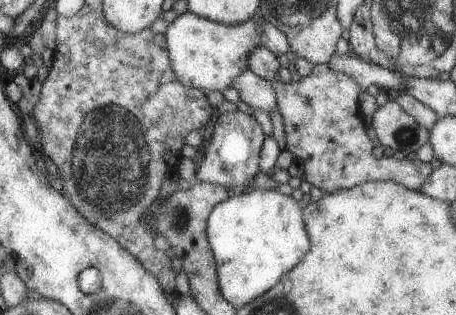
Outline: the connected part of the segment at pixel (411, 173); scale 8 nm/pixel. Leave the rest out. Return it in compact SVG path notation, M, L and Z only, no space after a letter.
M317 64L313 66L308 76L302 77L298 82L292 79L289 83L283 84L274 80L270 84L274 89L277 110L284 125L285 150L289 150L294 159L302 164L302 180L319 188L324 195L339 190L348 190L368 181L392 181L412 191L418 191L431 175L433 170L430 163L423 163L417 158L414 160L406 160L401 156L374 158L370 154L372 142L364 134L364 124L358 112L358 92L361 90L351 76L334 72L327 64Z

